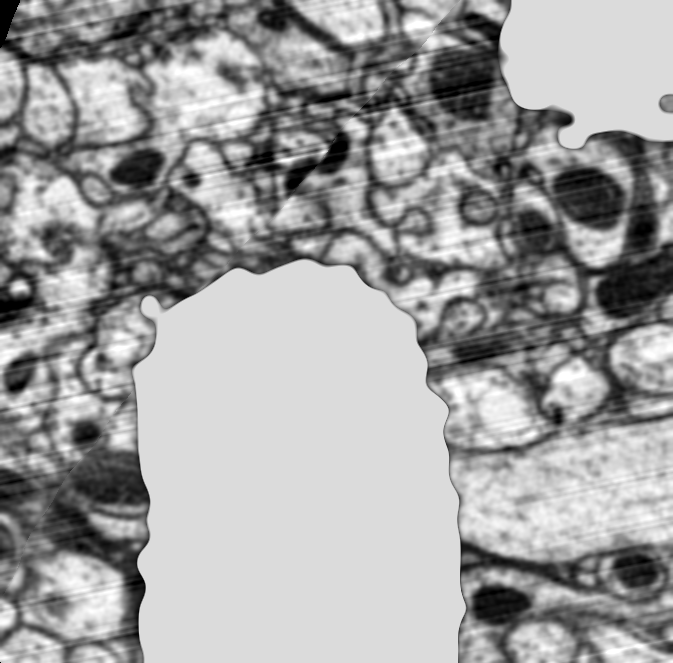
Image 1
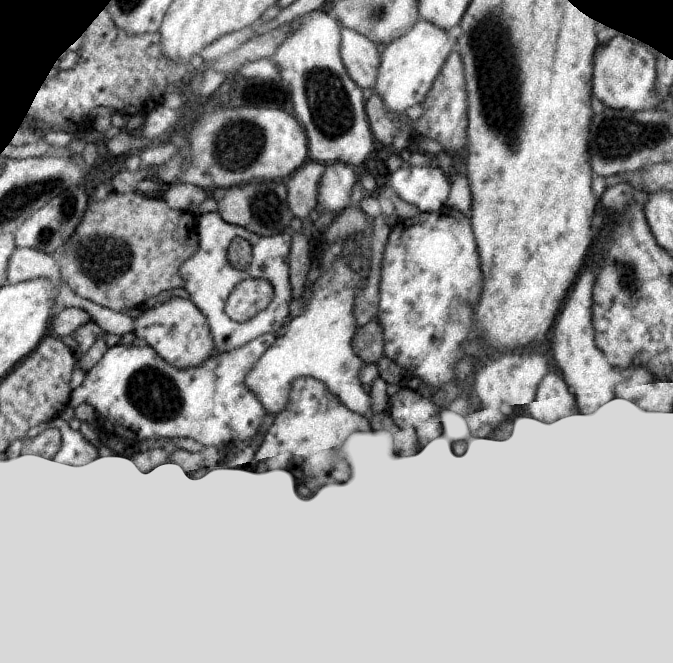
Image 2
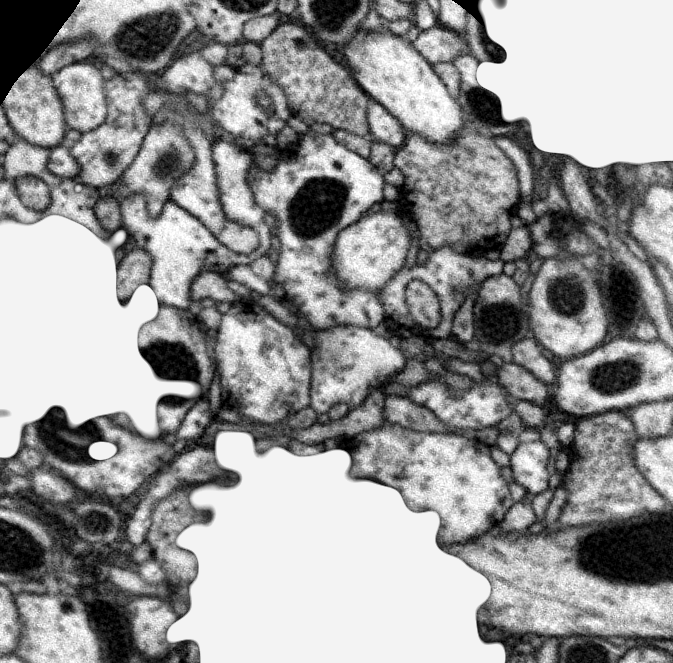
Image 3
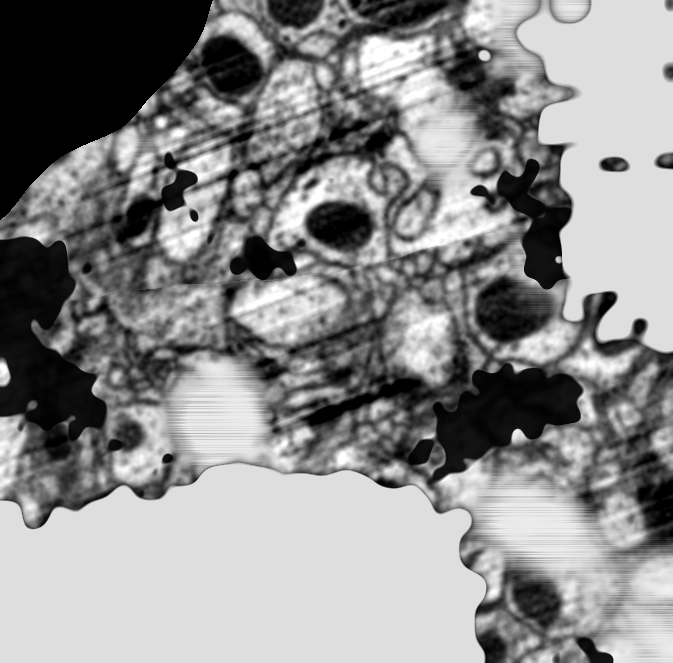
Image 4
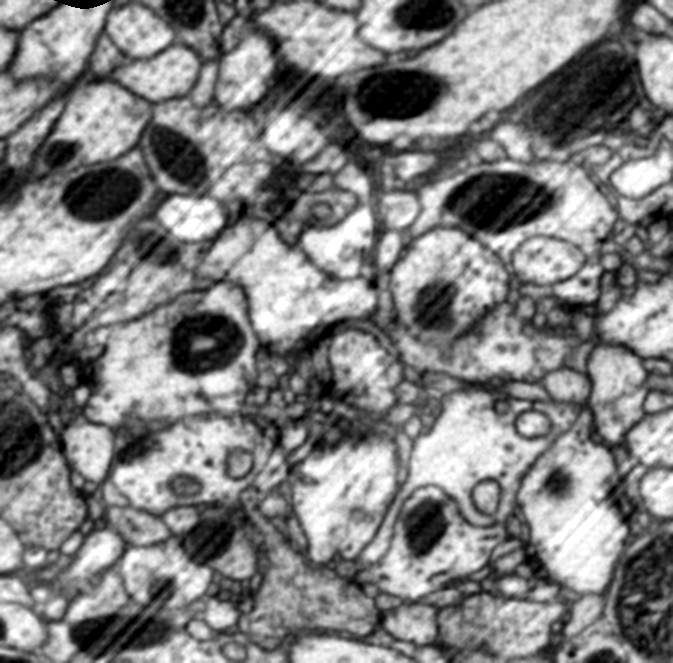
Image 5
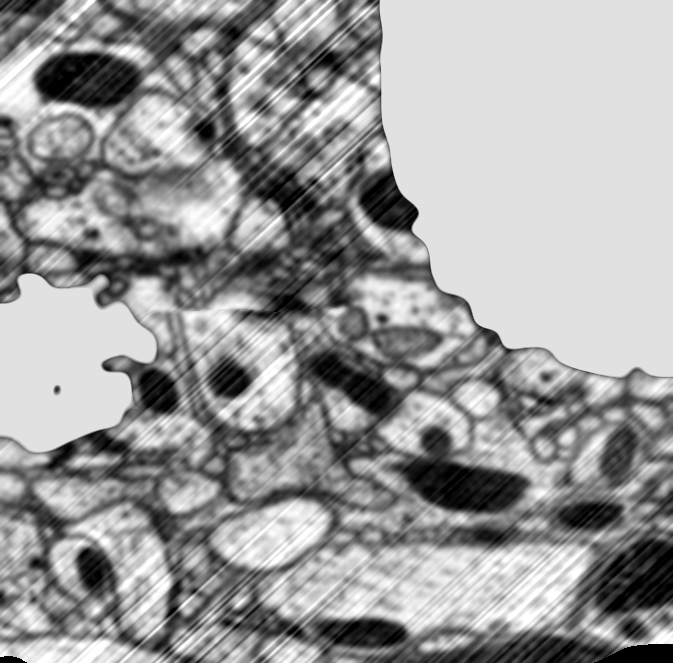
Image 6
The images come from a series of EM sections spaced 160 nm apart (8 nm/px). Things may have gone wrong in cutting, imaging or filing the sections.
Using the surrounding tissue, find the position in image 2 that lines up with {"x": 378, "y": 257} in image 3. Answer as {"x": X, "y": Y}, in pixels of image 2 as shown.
{"x": 204, "y": 340}

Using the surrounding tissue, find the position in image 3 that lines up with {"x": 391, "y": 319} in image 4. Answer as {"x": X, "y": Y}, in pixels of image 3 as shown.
{"x": 270, "y": 327}

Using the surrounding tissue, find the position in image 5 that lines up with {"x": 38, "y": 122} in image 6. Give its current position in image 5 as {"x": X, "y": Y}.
{"x": 567, "y": 239}

